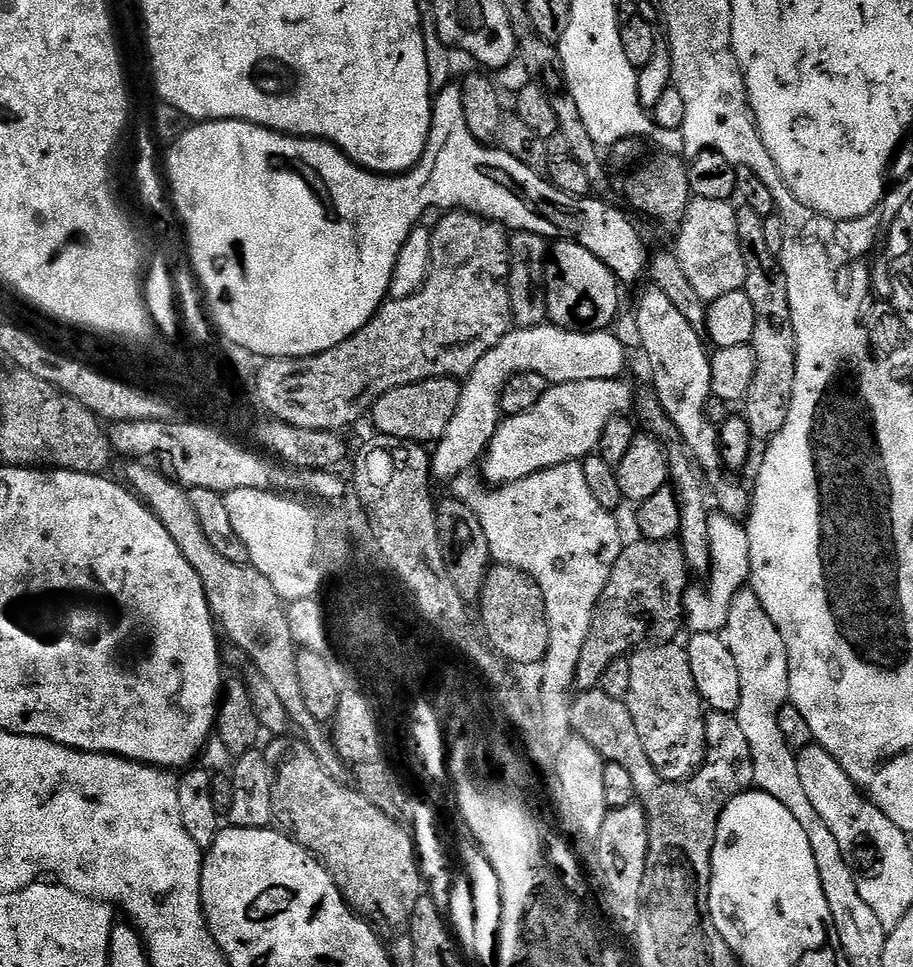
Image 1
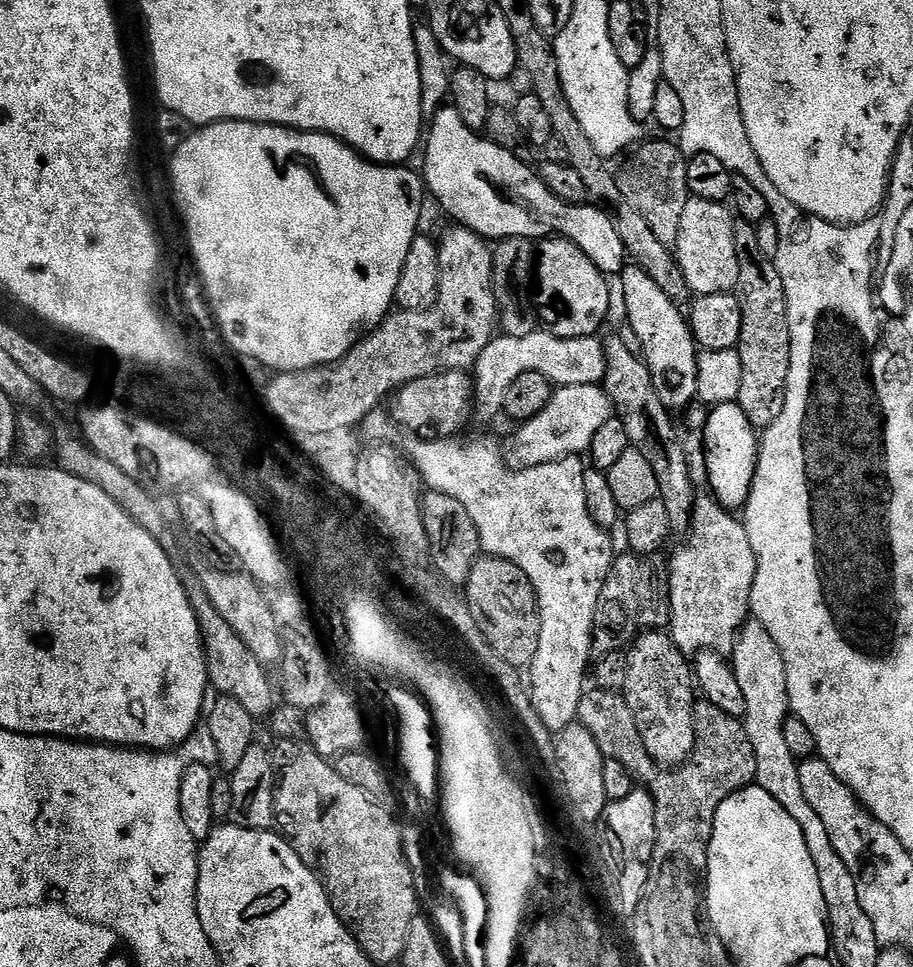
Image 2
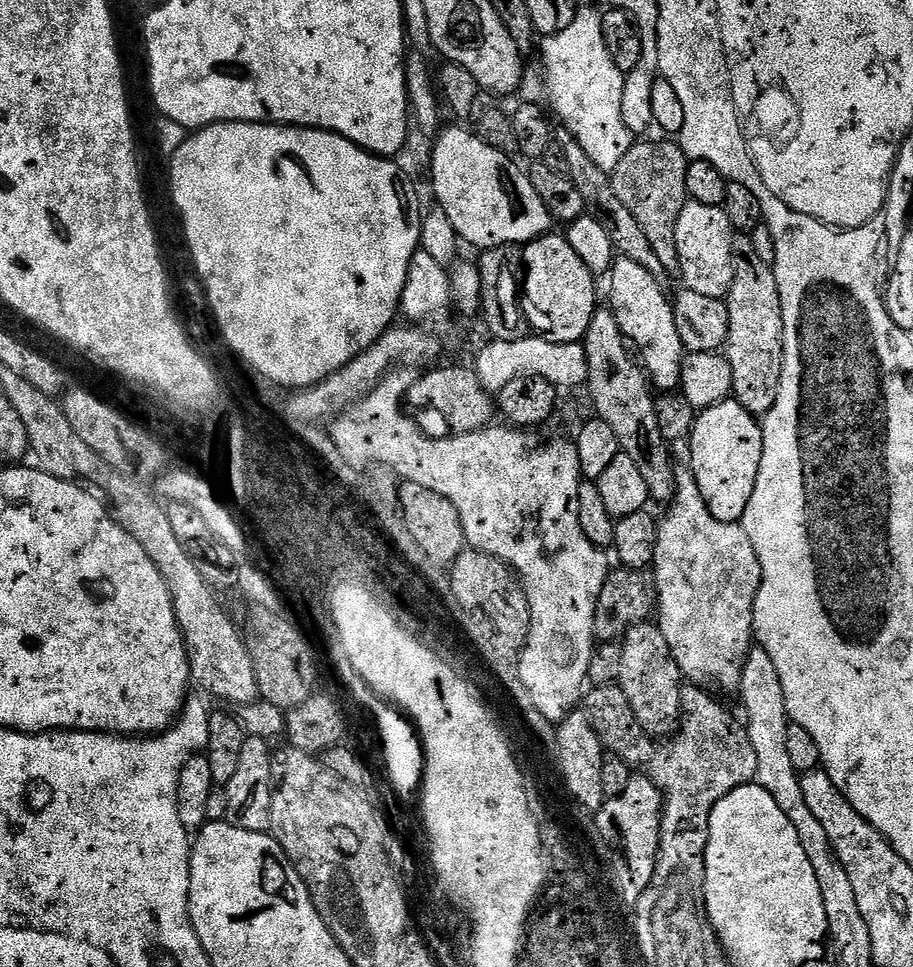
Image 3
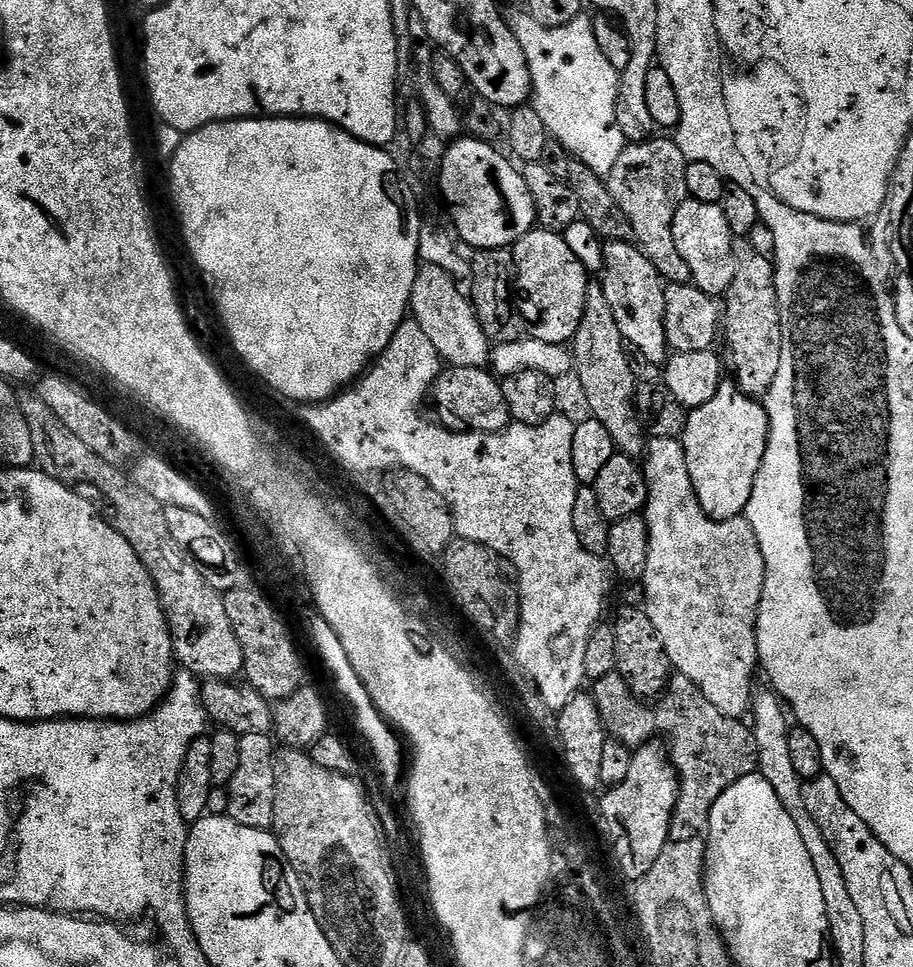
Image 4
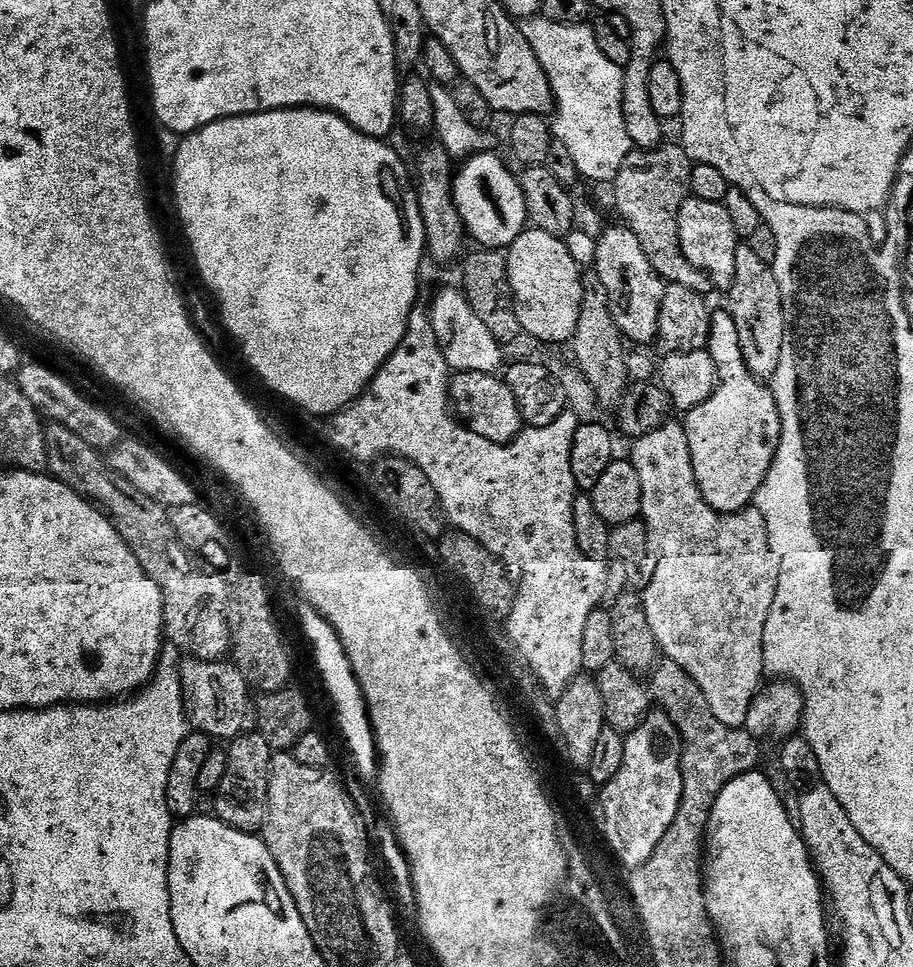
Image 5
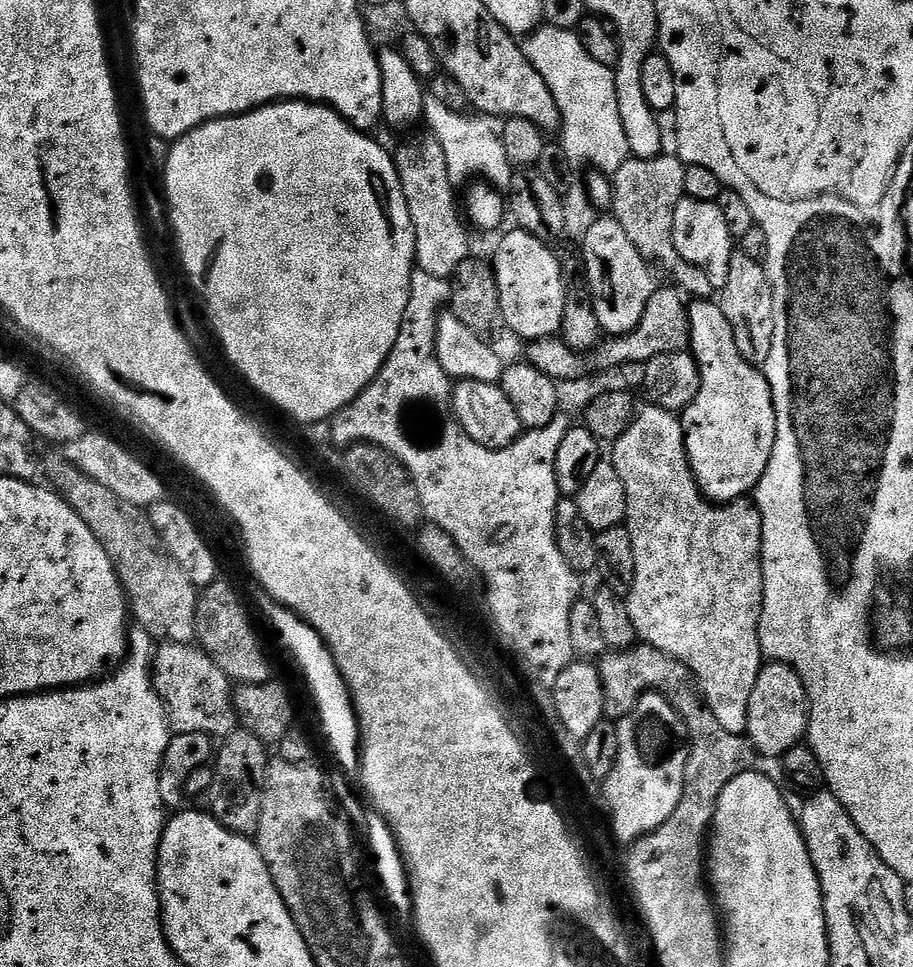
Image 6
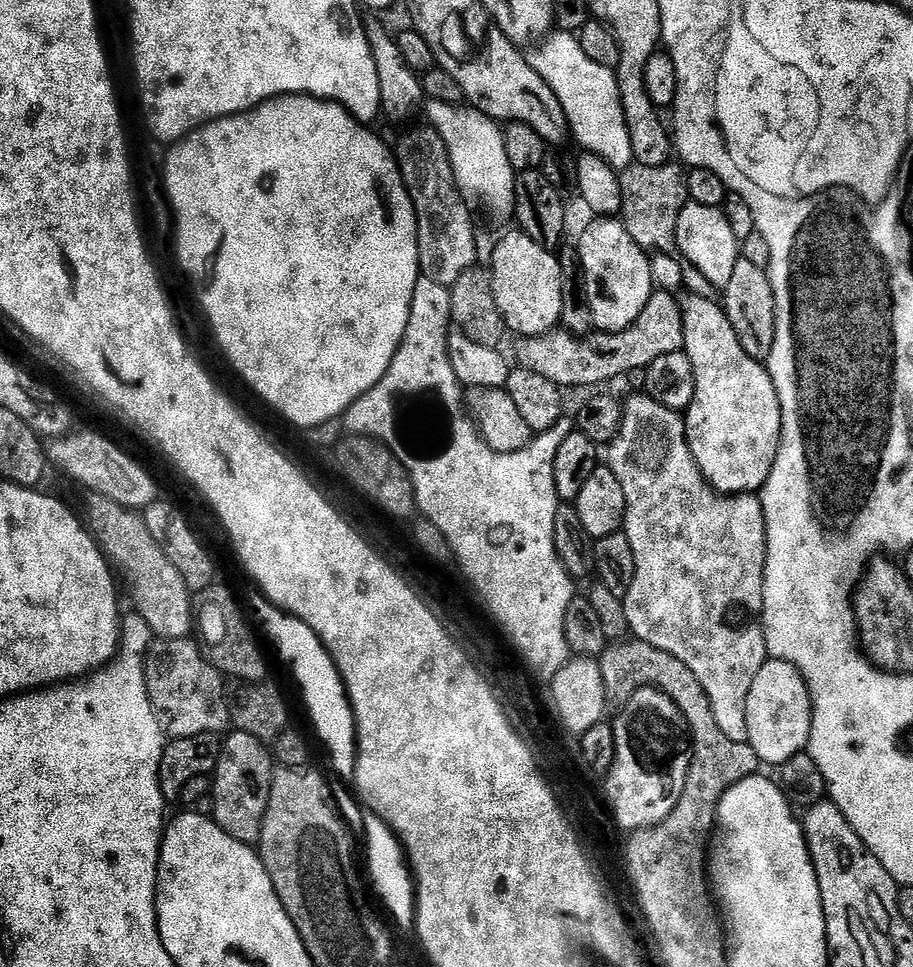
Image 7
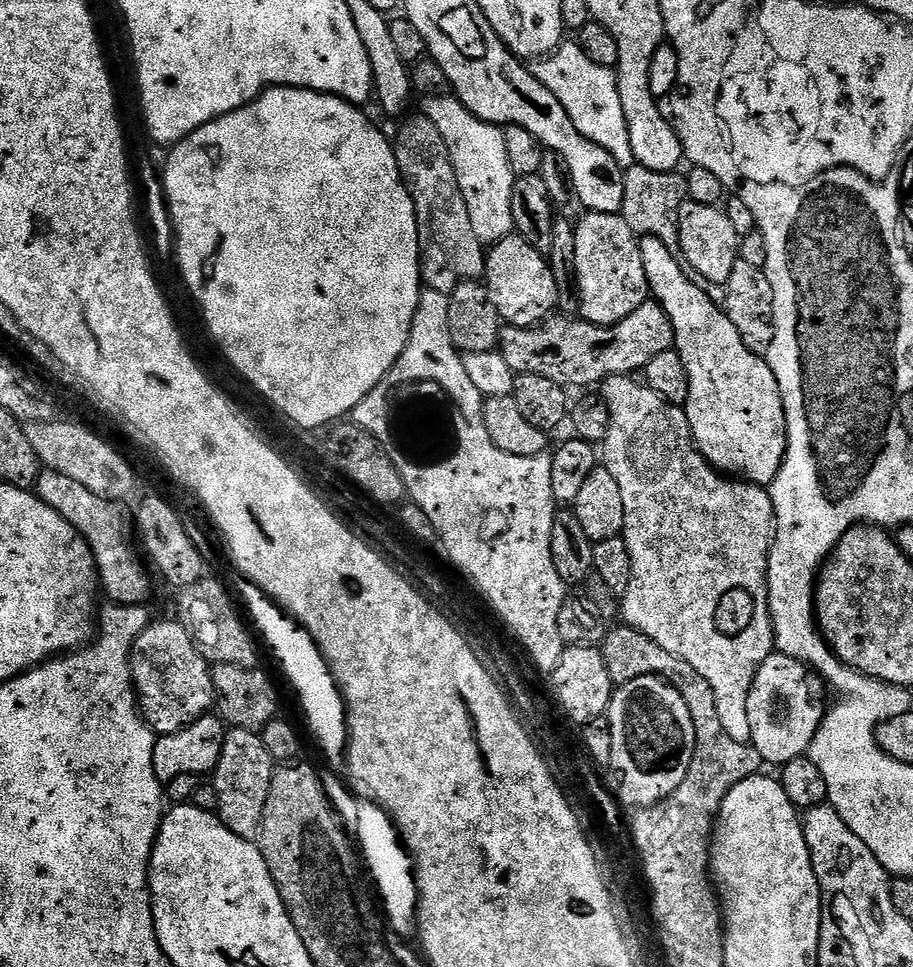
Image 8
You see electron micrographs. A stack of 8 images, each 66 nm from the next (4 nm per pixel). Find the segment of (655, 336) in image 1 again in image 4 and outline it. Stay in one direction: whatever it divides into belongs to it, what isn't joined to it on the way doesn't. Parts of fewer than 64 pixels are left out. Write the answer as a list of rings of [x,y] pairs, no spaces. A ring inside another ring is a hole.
[[[609,240],[604,245],[602,283],[606,290],[606,302],[610,302],[610,310],[614,310],[614,319],[618,321],[618,330],[622,330],[625,341],[633,349],[636,347],[650,363],[663,365],[669,359],[670,349],[664,329],[666,281],[660,271],[635,243]]]

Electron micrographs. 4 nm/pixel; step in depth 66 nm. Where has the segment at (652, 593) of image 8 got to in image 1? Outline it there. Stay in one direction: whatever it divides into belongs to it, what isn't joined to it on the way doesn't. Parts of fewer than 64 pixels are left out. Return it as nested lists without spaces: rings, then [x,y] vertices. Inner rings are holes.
[[[712,514],[708,517],[710,528],[710,554],[712,555],[712,570],[706,577],[708,590],[689,587],[684,594],[684,618],[687,627],[693,633],[711,632],[723,633],[728,625],[728,611],[739,592],[745,591],[749,583],[752,567],[750,566],[750,542],[748,530],[743,523],[730,519],[723,514]]]

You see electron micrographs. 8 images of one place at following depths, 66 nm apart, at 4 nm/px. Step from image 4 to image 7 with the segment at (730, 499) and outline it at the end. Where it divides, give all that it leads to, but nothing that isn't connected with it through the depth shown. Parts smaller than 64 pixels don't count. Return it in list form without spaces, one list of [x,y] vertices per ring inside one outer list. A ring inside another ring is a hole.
[[[704,296],[683,297],[684,347],[694,368],[694,398],[686,409],[684,428],[688,431],[688,445],[705,480],[725,494],[756,494],[770,478],[770,470],[780,449],[780,399],[774,390],[767,367],[750,358],[742,350],[742,342],[730,326],[723,307]]]

